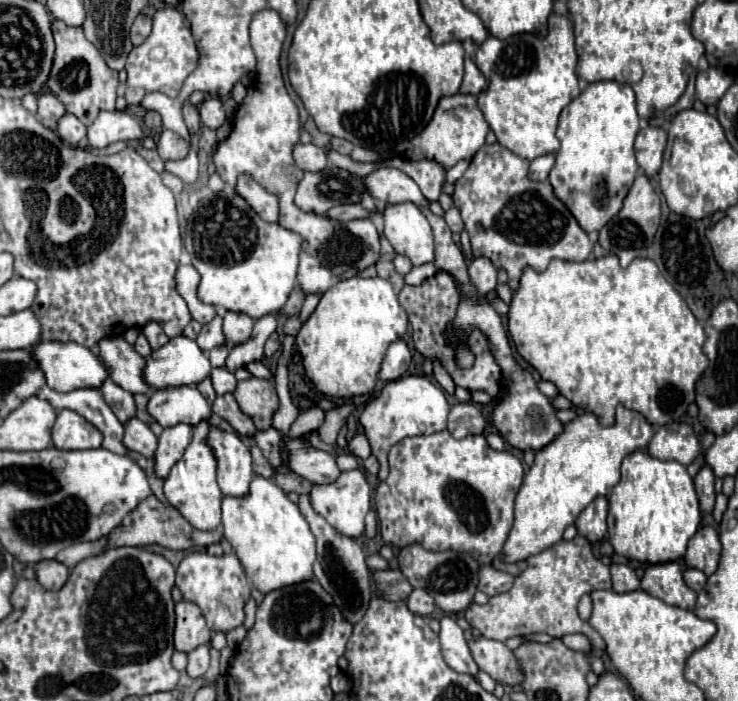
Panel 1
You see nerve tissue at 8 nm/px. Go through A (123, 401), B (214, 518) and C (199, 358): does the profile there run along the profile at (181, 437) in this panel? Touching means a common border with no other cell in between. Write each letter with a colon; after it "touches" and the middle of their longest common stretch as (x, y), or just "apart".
A: apart
B: touches (181, 456)
C: apart

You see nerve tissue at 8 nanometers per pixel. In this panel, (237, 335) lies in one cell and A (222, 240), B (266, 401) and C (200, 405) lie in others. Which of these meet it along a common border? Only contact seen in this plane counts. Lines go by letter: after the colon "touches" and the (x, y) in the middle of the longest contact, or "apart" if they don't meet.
A: touches (242, 312)
B: apart
C: apart

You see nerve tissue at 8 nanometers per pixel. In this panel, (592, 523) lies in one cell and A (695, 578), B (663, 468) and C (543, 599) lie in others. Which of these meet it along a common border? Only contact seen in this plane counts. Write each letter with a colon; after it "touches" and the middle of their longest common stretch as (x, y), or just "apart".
A: apart
B: touches (606, 516)
C: touches (585, 538)

